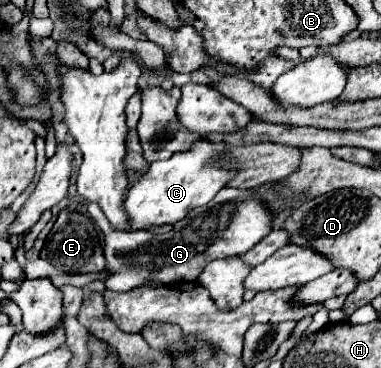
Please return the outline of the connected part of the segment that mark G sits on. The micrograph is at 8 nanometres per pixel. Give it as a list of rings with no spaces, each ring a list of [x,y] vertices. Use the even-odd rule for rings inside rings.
[[[223,188],[221,192],[217,192],[217,196],[197,208],[191,210],[181,222],[175,222],[173,230],[167,234],[151,234],[147,230],[137,230],[137,232],[117,232],[109,228],[109,222],[105,218],[105,214],[101,212],[98,204],[94,202],[84,201],[90,216],[97,222],[97,226],[105,232],[105,258],[107,258],[107,272],[111,274],[107,278],[107,288],[109,290],[131,290],[135,286],[143,286],[143,280],[155,280],[155,282],[193,282],[199,272],[205,268],[207,262],[215,260],[215,258],[227,258],[227,256],[235,256],[235,254],[245,254],[245,250],[253,248],[257,242],[261,242],[261,238],[265,238],[265,234],[269,234],[273,230],[273,220],[277,218],[277,214],[271,210],[271,206],[261,200],[257,196],[255,190],[237,190],[237,188]]]

